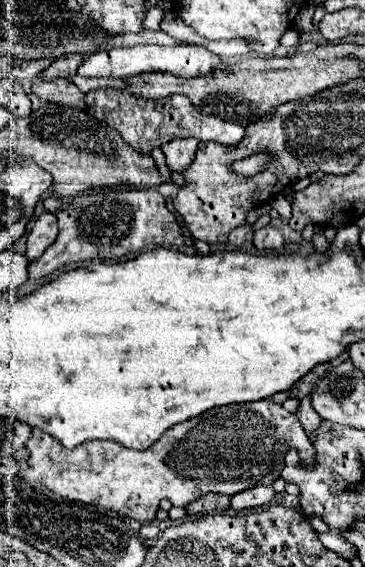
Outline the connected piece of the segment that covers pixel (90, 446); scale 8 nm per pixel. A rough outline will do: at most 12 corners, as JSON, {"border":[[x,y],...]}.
{"border":[[270,399],[216,407],[144,451],[64,449],[28,469],[68,501],[140,523],[158,503],[272,485],[308,433]]}

